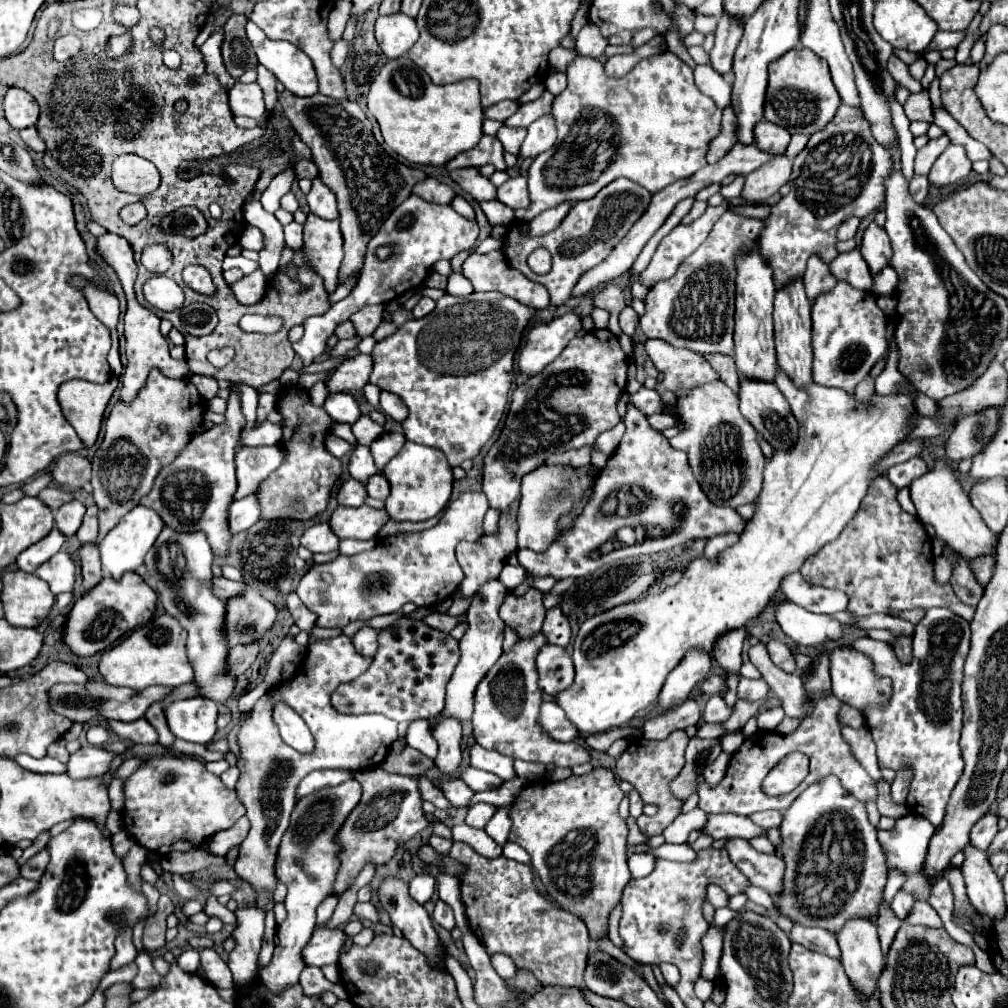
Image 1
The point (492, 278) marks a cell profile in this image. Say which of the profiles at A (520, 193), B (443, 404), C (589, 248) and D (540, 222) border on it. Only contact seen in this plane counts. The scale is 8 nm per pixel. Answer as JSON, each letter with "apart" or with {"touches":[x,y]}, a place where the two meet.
{"A":"apart","B":{"touches":[507,295]},"C":{"touches":[527,277]},"D":"apart"}

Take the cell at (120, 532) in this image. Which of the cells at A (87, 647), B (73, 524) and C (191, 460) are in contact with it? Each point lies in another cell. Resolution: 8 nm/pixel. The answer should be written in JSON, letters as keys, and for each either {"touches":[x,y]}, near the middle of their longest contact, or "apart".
{"A":{"touches":[120,577]},"B":"apart","C":{"touches":[155,511]}}

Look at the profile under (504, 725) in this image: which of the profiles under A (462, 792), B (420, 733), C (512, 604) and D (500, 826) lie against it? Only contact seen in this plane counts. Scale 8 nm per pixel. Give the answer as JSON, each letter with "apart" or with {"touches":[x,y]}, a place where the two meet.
{"A":"apart","B":"apart","C":{"touches":[533,634]},"D":"apart"}

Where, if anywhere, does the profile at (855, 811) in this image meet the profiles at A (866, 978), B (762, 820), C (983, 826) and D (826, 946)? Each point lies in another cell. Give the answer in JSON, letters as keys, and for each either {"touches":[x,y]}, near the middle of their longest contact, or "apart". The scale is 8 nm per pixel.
{"A":{"touches":[856,918]},"B":{"touches":[782,819]},"C":"apart","D":{"touches":[815,926]}}

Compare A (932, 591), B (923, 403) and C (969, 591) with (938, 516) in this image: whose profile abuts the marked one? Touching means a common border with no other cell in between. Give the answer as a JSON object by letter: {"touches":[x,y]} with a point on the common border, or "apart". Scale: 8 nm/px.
{"A":{"touches":[919,520]},"B":"apart","C":{"touches":[956,552]}}

